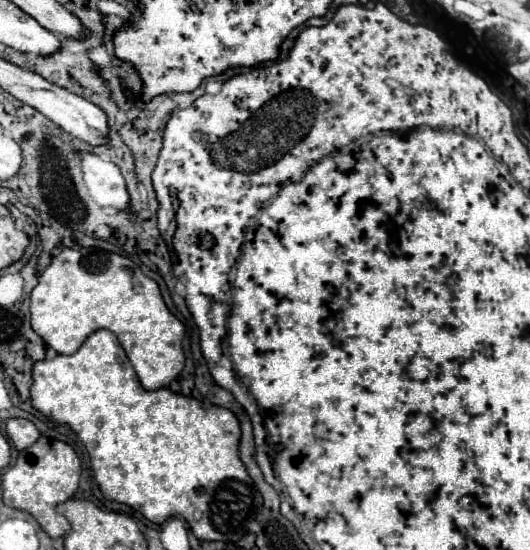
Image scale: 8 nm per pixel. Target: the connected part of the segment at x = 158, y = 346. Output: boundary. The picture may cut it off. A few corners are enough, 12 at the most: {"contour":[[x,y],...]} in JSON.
{"contour":[[60,251],[32,329],[76,353],[110,329],[144,389],[184,369],[182,321],[124,255]]}

